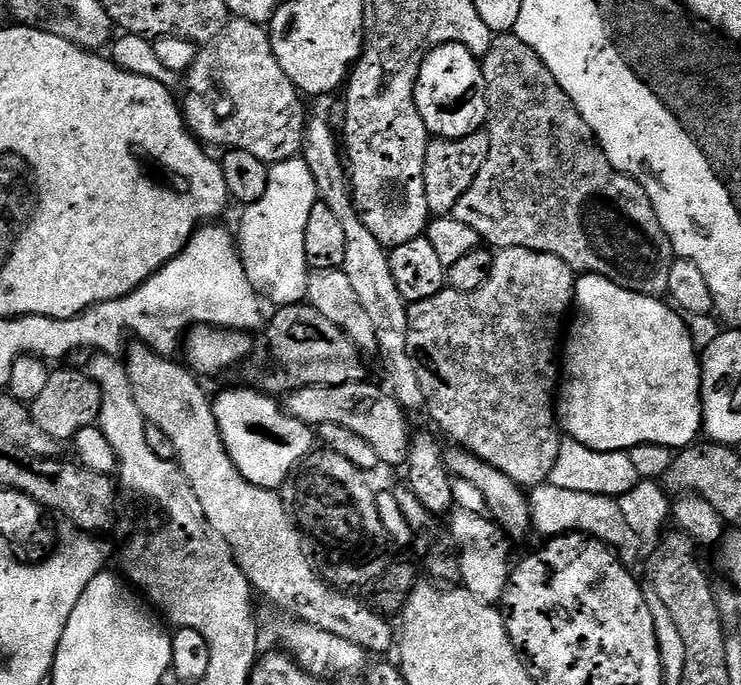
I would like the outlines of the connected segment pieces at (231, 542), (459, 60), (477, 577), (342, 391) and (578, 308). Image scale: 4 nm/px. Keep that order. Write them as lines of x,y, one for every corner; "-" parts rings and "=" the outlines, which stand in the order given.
132,342
123,349
122,352
122,363
124,365
124,373
128,376
128,382
130,390
134,396
134,403
138,406
138,410
144,415
145,421
147,423
158,426
158,430
162,430
166,434
166,438
170,438
170,443
174,445
174,454
176,455
176,463
179,464
182,474
186,474
186,482
190,482
190,490
194,490
194,494
198,497
198,502
202,505
202,514
206,514
208,519
208,525
215,530
216,533
221,536
221,538
226,542
226,546
230,546
230,550
234,554
234,558
238,562
238,566
246,574
248,583
252,585
253,589
257,593
260,592
269,600
272,604
277,604
284,612
289,612
289,617
295,618
297,621
313,624
315,628
321,628
326,630
330,634
337,635
338,638
344,638
347,642
352,642
355,646
362,648
368,654
373,654
373,652
388,652
393,651
394,648
394,628
392,628
387,619
380,615
376,611
373,611
367,603
364,604
360,600
355,600
352,594
349,594
344,590
337,590
332,587
332,585
327,584
325,580
320,577
319,574
314,570
314,566
308,560
308,555
304,553
304,541
300,538
300,529
296,527
293,519
289,516
286,506
284,505
283,498
280,497
279,491
273,490
271,488
263,488
262,486
254,486
250,482
246,482
246,478
242,478
242,474
238,474
238,468
234,466
234,462
230,462
230,454
226,454
226,446
222,442
220,437
220,431
218,430
218,424
214,418
214,412
212,410
212,403
210,401
210,396
204,393
204,388
201,381
198,379
195,372
189,370
183,363
175,364
175,359
161,356
160,353
155,352
152,348
147,348
145,344
139,342
=
455,42
429,52
416,79
416,105
429,137
457,140
481,131
488,122
488,99
481,61
465,44
=
459,510
451,513
450,531
456,541
456,550
460,557
459,583
474,598
493,606
499,605
502,594
508,585
508,544
505,533
499,524
487,515
479,516
=
367,383
343,384
342,386
306,386
293,388
283,397
282,407
298,422
319,426
326,422
334,422
334,426
346,426
346,430
354,430
361,438
366,438
370,446
374,446
374,454
378,454
381,465
403,465
408,459
410,431
405,409
400,407
396,397
379,392
376,388
367,388
=
591,274
581,275
576,281
574,316
575,312
576,321
572,324
572,333
569,336
567,333
562,344
562,375
558,380
558,423
561,429
571,439
582,442
599,452
623,452
631,450
639,444
657,444
658,446
679,450
697,443
702,432
702,421
704,419
704,411
700,409
701,357
698,355
698,348
696,352
696,344
692,341
687,326
684,325
685,317
671,303
665,302
663,299
631,292
606,278

